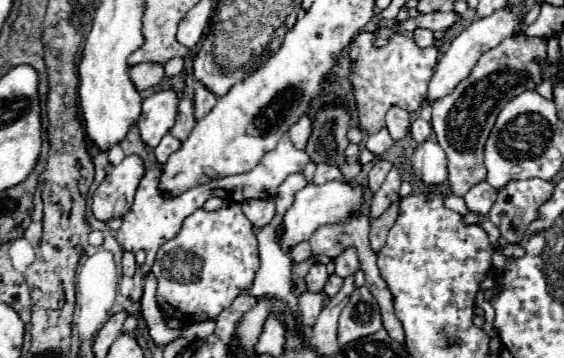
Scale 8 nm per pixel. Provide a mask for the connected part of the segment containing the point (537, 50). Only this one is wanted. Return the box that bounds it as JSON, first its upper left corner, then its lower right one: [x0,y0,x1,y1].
[432,35,548,197]

